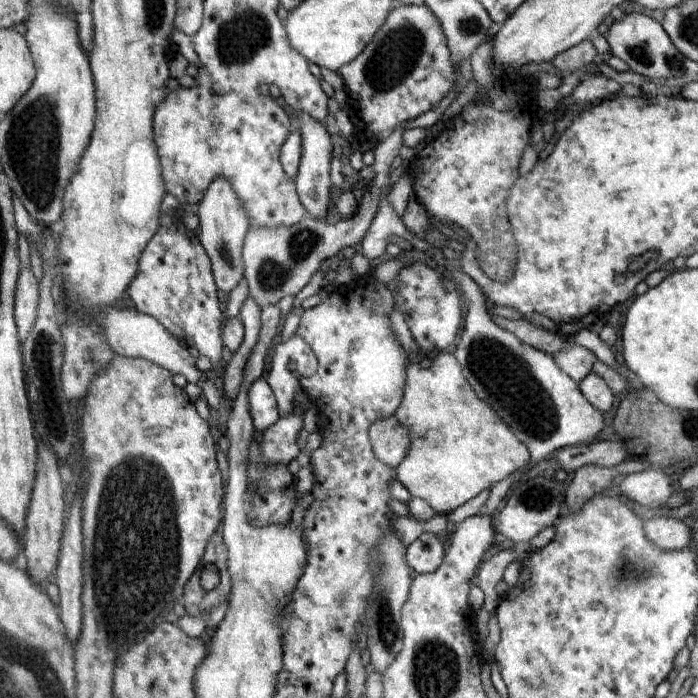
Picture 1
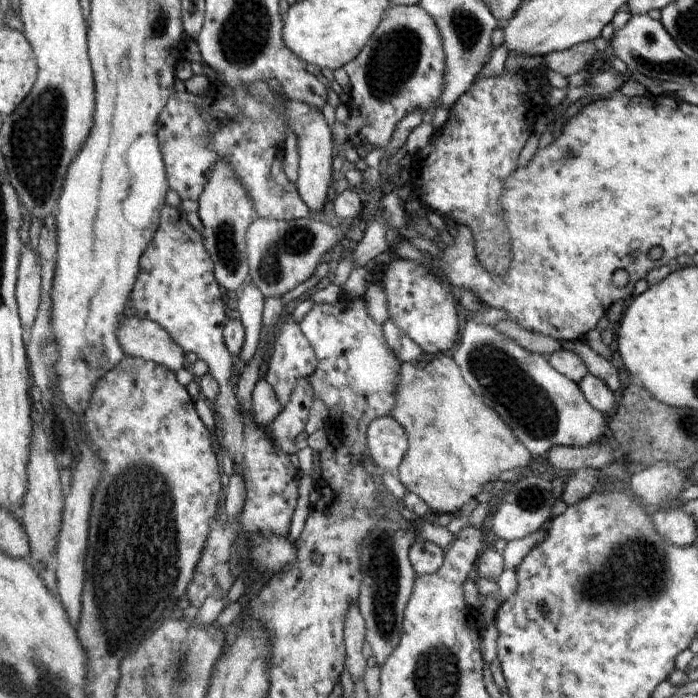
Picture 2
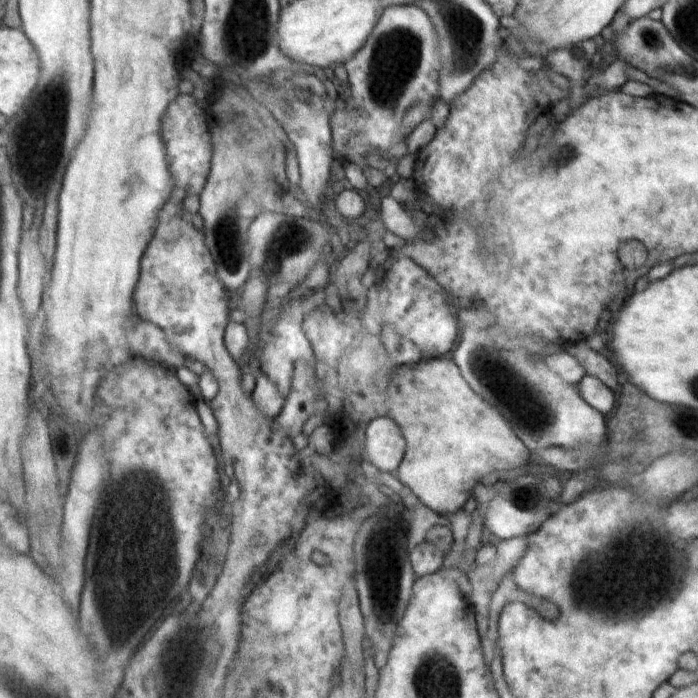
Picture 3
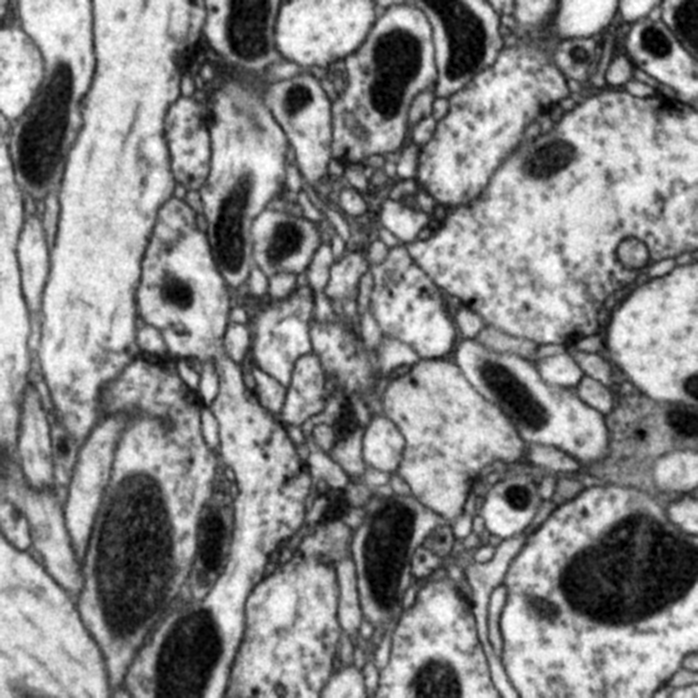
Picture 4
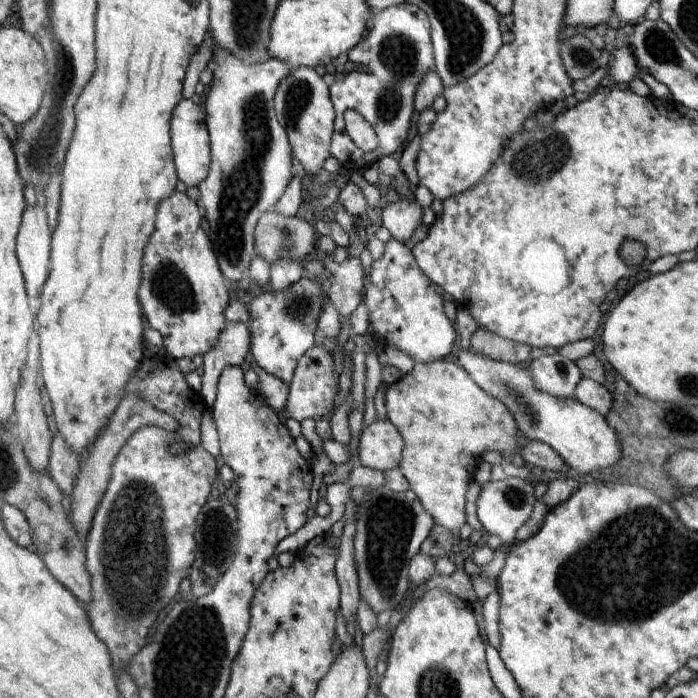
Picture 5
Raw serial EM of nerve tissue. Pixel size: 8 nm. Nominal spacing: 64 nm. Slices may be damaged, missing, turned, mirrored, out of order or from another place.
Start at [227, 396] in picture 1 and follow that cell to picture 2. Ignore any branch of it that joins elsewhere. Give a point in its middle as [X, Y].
[250, 308]

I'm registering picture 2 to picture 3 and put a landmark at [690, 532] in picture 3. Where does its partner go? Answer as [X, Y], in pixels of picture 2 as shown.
[690, 532]

